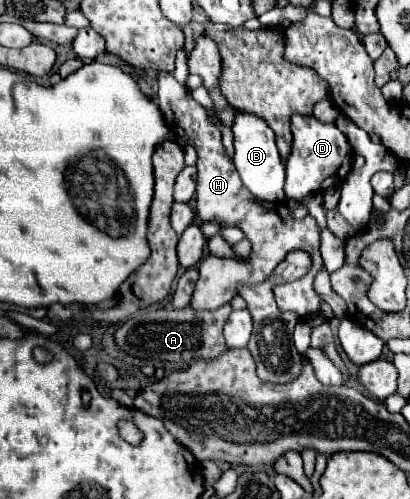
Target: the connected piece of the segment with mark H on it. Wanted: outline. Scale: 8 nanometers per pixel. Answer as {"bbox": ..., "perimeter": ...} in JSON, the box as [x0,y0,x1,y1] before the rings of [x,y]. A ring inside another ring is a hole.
{"bbox":[157,71,323,317],"perimeter":[[[157,71],[157,83],[159,83],[159,109],[167,117],[169,125],[183,131],[183,141],[193,145],[197,149],[199,161],[197,161],[197,215],[201,221],[217,221],[221,227],[239,227],[245,237],[253,243],[253,251],[245,263],[235,259],[221,259],[215,255],[209,255],[199,265],[199,281],[195,285],[195,293],[191,299],[191,309],[197,311],[213,311],[231,301],[237,295],[237,285],[243,283],[259,283],[265,281],[273,269],[287,257],[291,251],[305,251],[311,255],[311,271],[293,281],[277,285],[275,299],[279,309],[283,311],[295,311],[301,317],[319,311],[321,297],[313,291],[313,277],[323,267],[323,259],[319,253],[319,227],[313,217],[305,219],[293,219],[289,209],[283,203],[263,203],[251,197],[247,187],[241,183],[239,173],[235,165],[229,161],[225,147],[221,145],[221,133],[217,125],[211,121],[207,111],[189,95],[187,87],[177,83],[175,77],[167,71]],[[175,117],[175,123],[173,123]]]}

